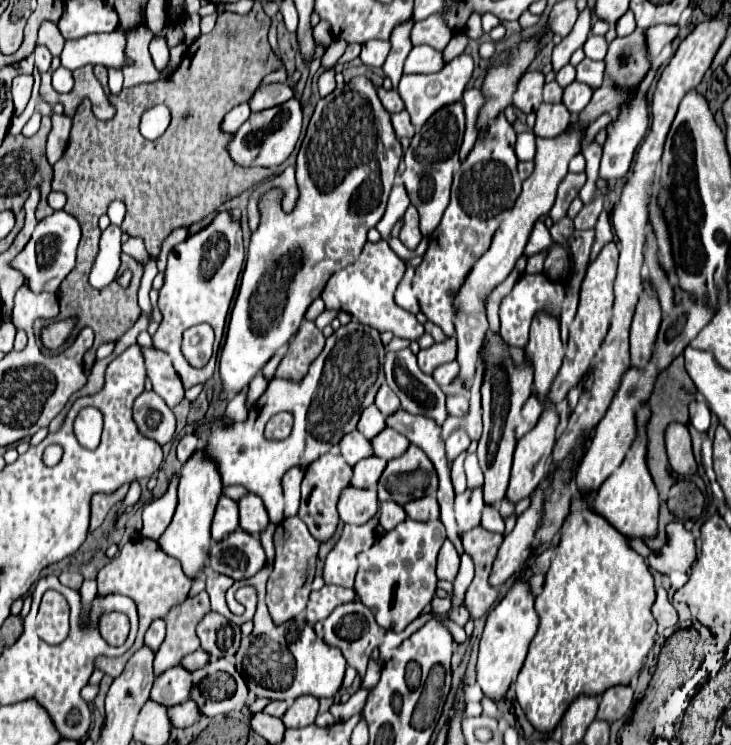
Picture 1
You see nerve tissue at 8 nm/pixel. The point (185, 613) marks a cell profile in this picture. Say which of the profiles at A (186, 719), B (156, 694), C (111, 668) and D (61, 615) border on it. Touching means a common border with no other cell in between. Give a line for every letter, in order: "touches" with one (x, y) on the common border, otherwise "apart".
A: apart
B: touches (166, 668)
C: touches (174, 604)
D: apart

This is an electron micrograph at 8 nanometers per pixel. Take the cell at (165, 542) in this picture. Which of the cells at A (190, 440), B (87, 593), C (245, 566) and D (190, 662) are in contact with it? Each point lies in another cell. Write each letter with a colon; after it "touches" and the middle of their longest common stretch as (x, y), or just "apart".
A: touches (190, 455)
B: apart
C: touches (208, 554)
D: apart

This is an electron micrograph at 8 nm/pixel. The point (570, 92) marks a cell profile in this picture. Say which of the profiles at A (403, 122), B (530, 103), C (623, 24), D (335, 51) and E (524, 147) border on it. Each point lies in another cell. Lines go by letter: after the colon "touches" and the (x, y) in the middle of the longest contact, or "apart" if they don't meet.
A: apart
B: apart
C: apart
D: apart
E: apart

